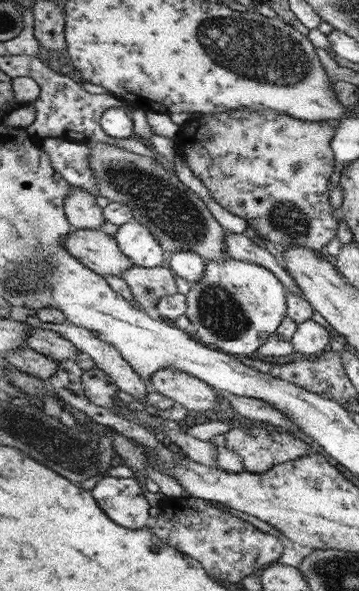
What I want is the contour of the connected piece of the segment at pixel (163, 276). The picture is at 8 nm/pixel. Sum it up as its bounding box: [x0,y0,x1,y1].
[121,265,178,310]

